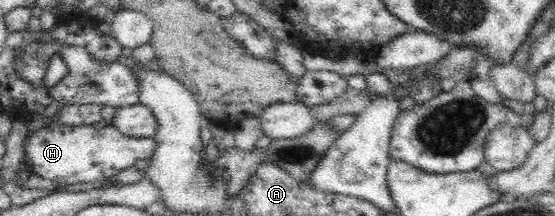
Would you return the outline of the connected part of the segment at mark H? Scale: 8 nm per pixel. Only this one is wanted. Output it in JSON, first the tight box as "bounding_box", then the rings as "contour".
{"bounding_box":[24,119,155,186],"contour":[[[103,119],[93,125],[70,126],[52,122],[49,129],[29,134],[24,140],[25,155],[31,160],[36,175],[62,186],[112,179],[139,160],[150,160],[155,149],[155,139],[128,137]]]}

